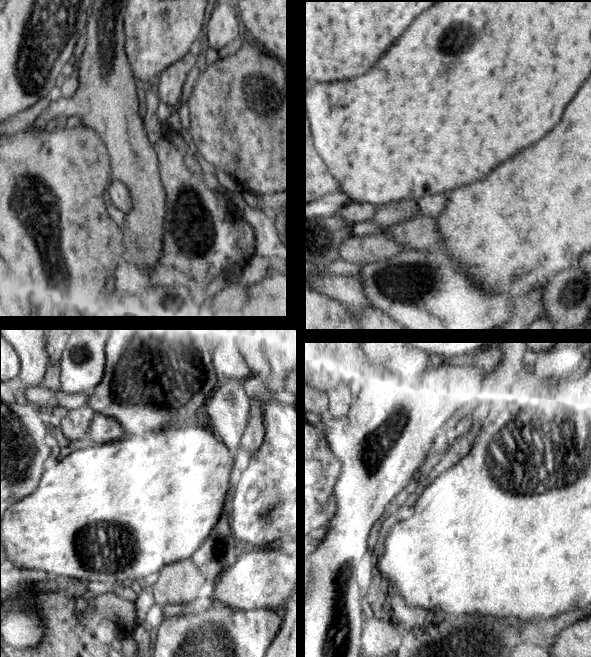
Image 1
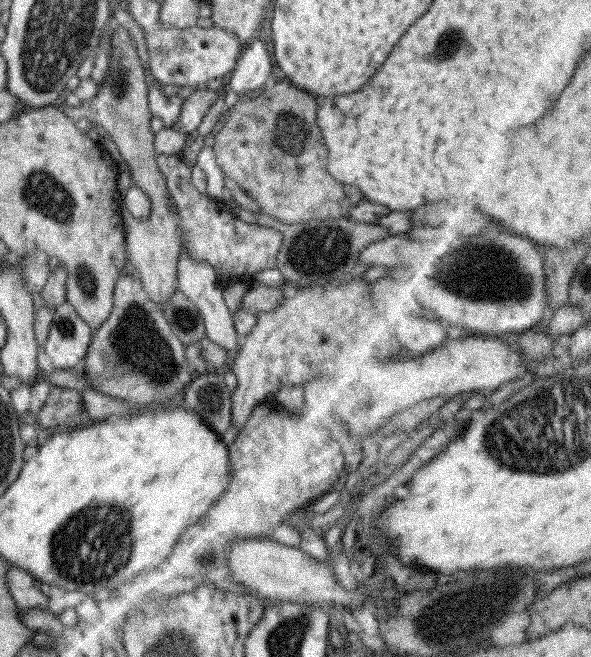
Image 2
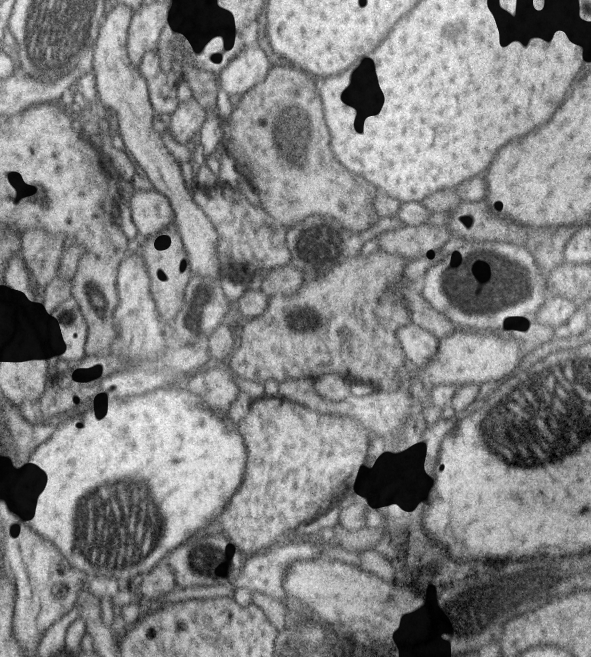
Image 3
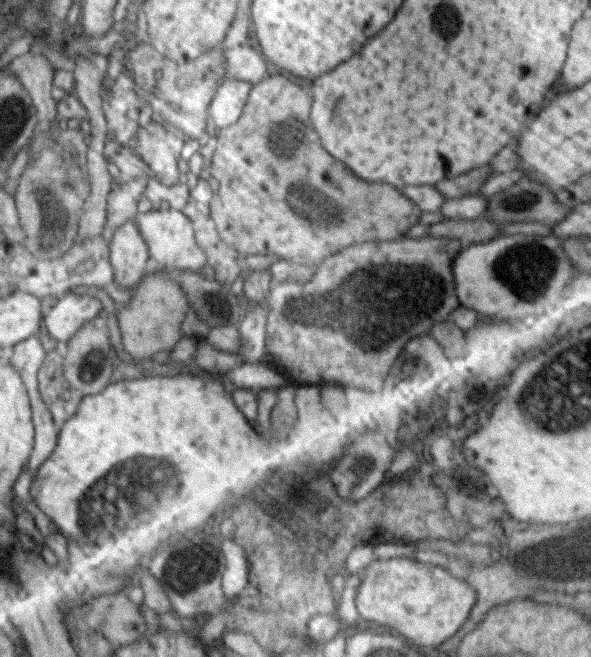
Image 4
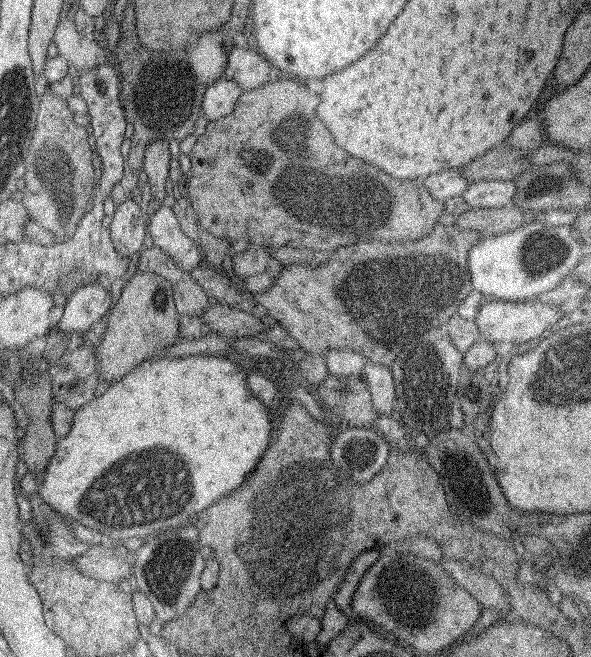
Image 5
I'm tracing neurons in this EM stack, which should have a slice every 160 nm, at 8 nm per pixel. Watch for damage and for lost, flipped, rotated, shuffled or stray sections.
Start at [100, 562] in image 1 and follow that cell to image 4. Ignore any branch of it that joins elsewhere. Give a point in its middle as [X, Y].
[179, 442]

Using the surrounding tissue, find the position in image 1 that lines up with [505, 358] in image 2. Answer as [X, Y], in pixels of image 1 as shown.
[489, 367]

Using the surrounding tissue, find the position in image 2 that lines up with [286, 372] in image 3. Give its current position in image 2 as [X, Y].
[281, 381]

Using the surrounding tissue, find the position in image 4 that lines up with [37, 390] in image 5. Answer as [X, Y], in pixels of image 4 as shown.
[42, 377]

